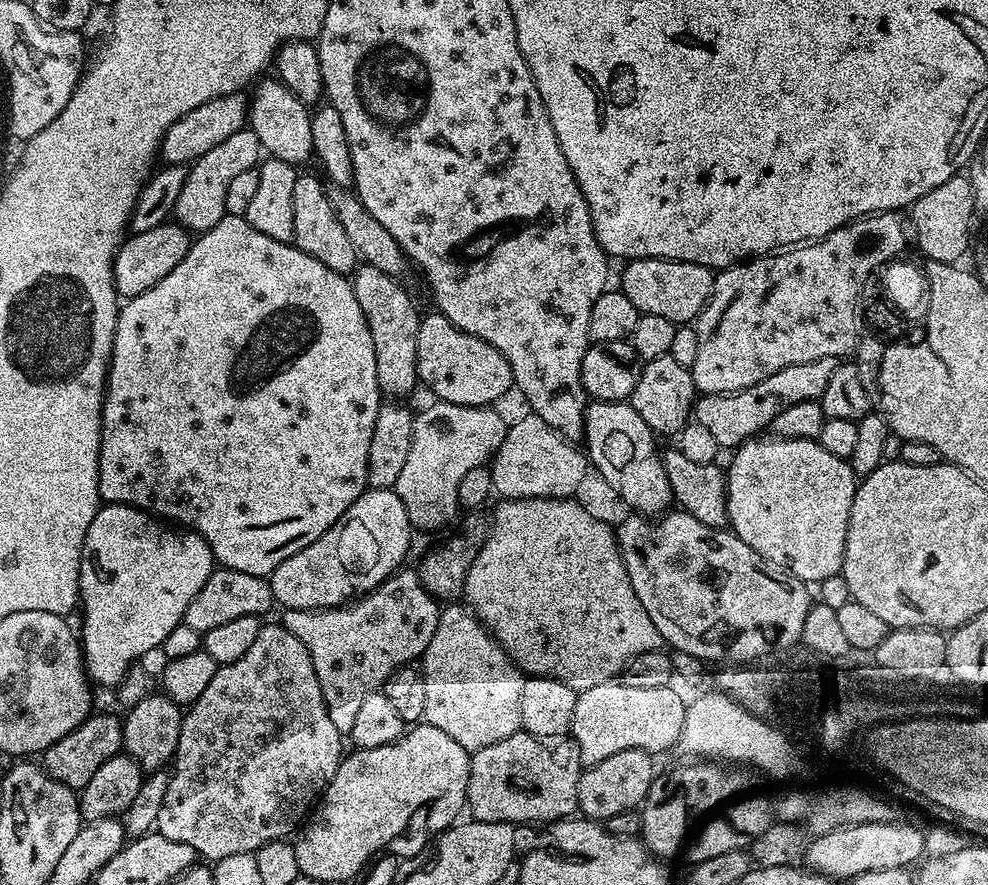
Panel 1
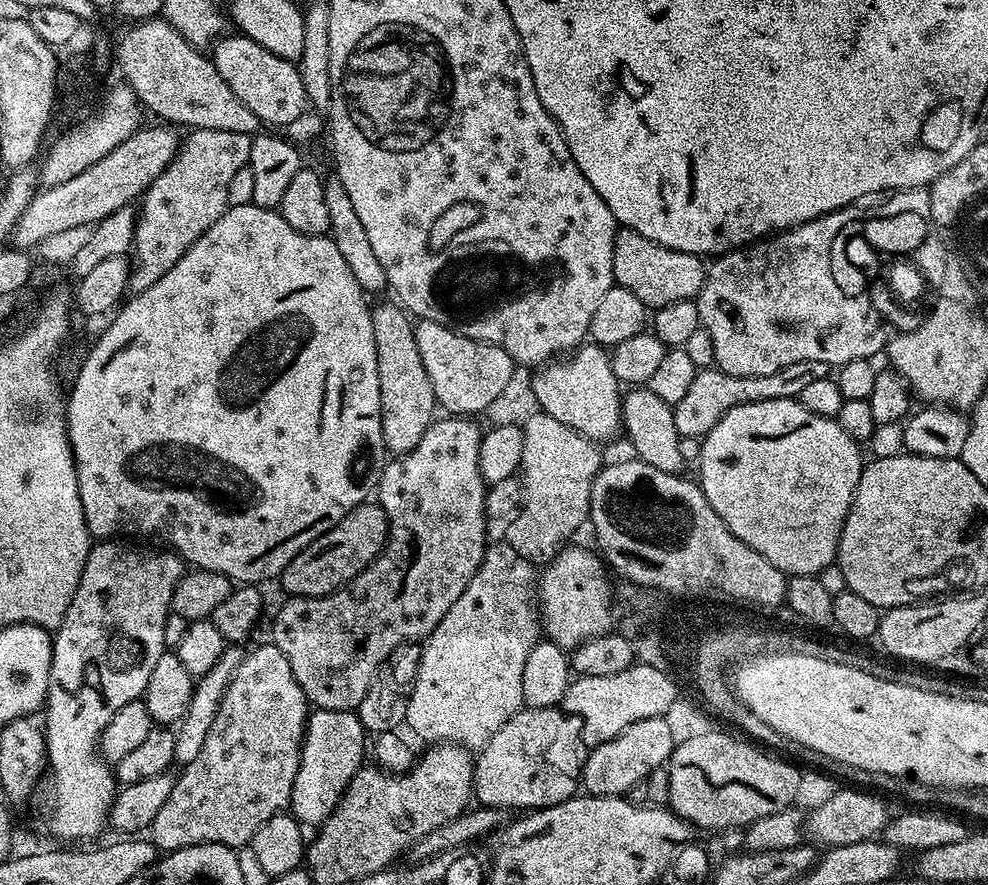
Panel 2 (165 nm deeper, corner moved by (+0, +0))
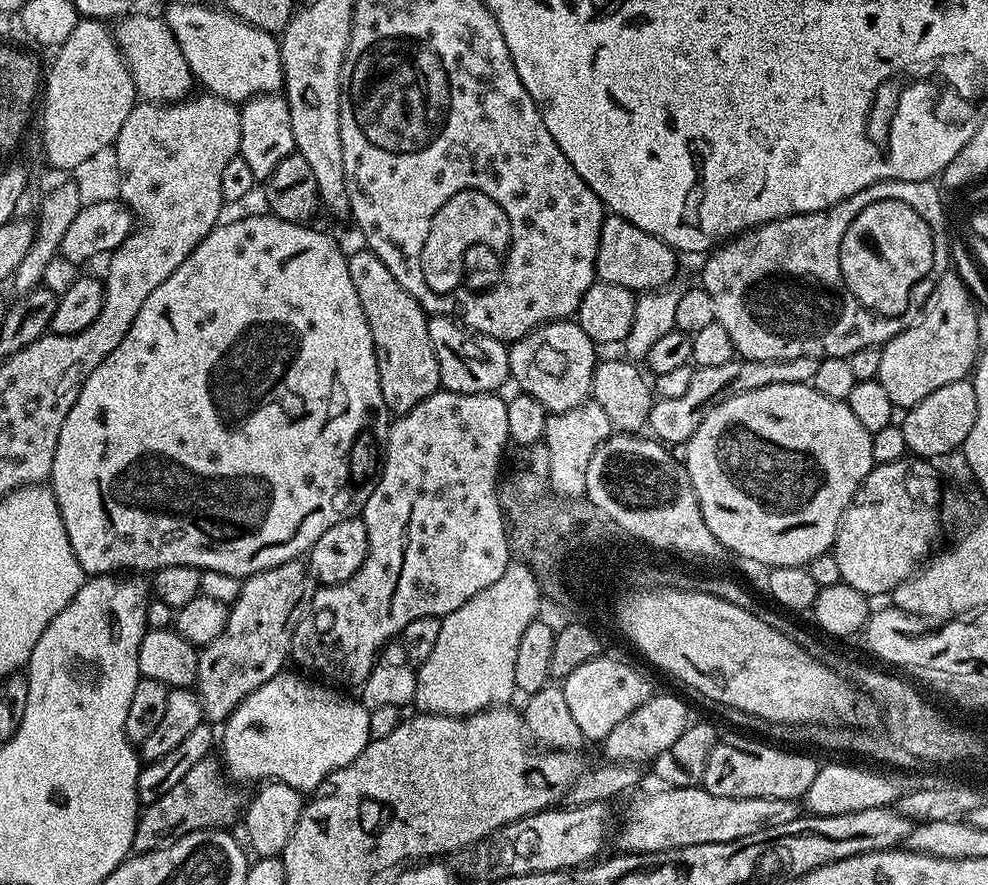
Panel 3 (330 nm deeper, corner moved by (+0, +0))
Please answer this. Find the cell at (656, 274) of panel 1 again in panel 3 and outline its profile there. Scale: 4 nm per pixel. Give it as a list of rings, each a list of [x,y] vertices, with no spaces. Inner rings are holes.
[[[615,214],[605,215],[596,255],[596,275],[599,279],[614,286],[626,286],[626,290],[637,294],[664,290],[676,276],[676,259],[676,249],[666,241],[634,226],[634,222],[626,222],[626,218]]]

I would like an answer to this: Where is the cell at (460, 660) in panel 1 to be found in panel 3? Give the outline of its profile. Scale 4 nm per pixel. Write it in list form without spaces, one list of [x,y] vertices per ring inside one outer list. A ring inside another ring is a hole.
[[[512,562],[509,563],[506,574],[502,574],[502,578],[494,582],[494,586],[486,586],[486,590],[474,594],[470,602],[462,602],[458,610],[443,617],[438,630],[438,643],[430,658],[419,665],[416,674],[415,711],[429,716],[473,716],[488,708],[507,705],[511,701],[508,699],[517,695],[514,661],[518,655],[518,642],[522,642],[526,626],[538,619],[541,603],[541,590],[535,575],[526,564]]]

